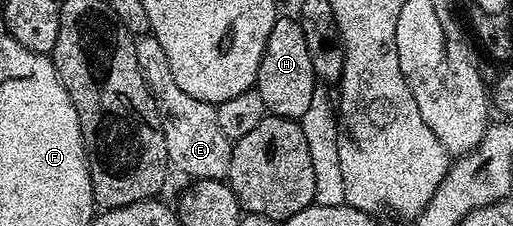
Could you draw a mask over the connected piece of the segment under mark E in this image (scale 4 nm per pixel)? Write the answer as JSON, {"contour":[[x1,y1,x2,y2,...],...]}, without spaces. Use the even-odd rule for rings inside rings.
{"contour":[[151,33,136,40,135,57,139,57,139,73,143,73,143,81,147,81,147,89,155,101,157,112,161,115,163,141,167,141,170,164,174,168,178,167,183,174,190,175,189,179,193,181,224,180,231,169,233,143,223,137,216,106,199,97,191,97,191,93,183,93,183,89,175,85,175,77,171,77,171,64,167,61,167,52]]}

